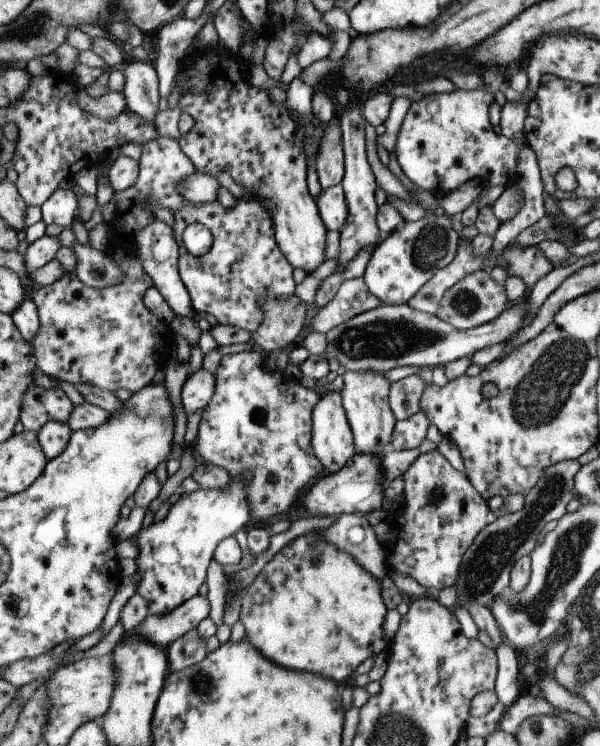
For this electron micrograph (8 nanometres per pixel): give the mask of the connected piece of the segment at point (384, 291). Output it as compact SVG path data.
M427 212L419 220L404 221L398 229L393 229L377 242L367 261L363 282L381 305L405 304L438 269L453 260L458 243L459 236L443 212L437 216Z

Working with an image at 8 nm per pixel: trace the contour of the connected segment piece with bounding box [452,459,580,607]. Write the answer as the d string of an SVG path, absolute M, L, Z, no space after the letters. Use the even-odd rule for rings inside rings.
M565 459L548 466L539 477L539 480L535 482L533 488L524 496L523 508L521 510L507 513L495 519L490 524L486 524L475 535L473 542L463 553L462 561L459 563L458 577L455 584L452 585L457 593L456 600L458 606L462 606L464 602L473 601L474 603L489 607L496 596L507 590L513 562L517 562L522 556L528 555L536 547L539 542L539 532L541 532L543 525L547 524L549 520L561 518L566 513L565 504L575 498L574 476L579 467L577 459Z

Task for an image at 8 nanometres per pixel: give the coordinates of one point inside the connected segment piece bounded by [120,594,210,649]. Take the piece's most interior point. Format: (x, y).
(160, 630)

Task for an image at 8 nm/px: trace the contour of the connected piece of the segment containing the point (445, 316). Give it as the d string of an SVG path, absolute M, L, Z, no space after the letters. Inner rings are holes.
M483 270L471 271L442 292L433 315L457 330L467 330L495 320L504 311L507 301L504 288L495 284L488 273Z

